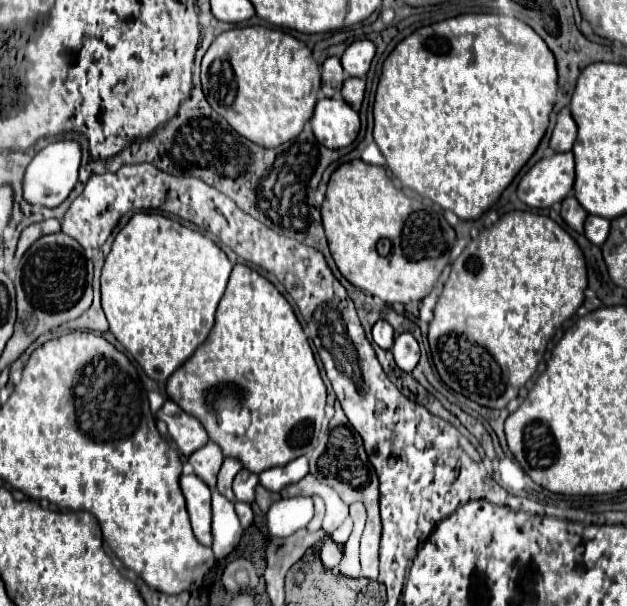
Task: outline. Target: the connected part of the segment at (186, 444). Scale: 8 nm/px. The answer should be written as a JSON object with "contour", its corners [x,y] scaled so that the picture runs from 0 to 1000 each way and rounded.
{"contour":[[[266,660],[263,670],[250,680],[250,690],[266,700],[266,710],[292,752],[308,749],[311,743],[317,743],[333,729],[333,719],[324,700],[311,686],[292,680],[273,660]]]}

